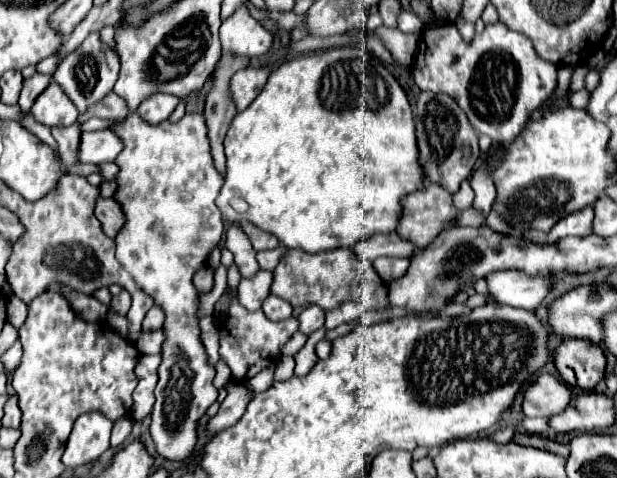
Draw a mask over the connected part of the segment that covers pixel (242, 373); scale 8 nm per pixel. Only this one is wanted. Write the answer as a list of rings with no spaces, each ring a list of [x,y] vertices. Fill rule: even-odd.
[[[234,295],[228,309],[228,317],[220,325],[220,357],[232,369],[232,377],[236,381],[246,383],[248,379],[252,379],[256,373],[260,373],[262,369],[266,369],[280,357],[282,345],[296,331],[298,331],[296,317],[290,317],[286,321],[270,321],[260,309],[258,311],[242,309],[242,305],[238,305],[236,295]]]

